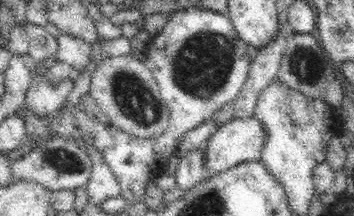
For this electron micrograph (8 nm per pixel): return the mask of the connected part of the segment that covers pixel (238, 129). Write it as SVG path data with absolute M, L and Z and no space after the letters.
M254 115L219 125L205 143L210 177L240 163L259 161L267 138L266 125Z

